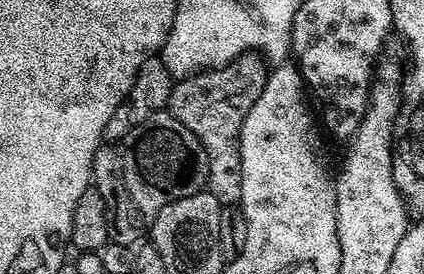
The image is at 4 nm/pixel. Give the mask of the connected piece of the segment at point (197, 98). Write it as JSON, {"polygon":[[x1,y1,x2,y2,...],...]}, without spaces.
{"polygon":[[242,56,226,66,203,70,199,74,192,74,190,78,174,81,173,91,169,97,168,113,176,116,179,124,183,124,193,133,207,152,209,157,207,190,222,204,237,204,241,200,241,126,265,87,267,70,266,67,261,67,260,61,262,62,262,59,257,56]]}

